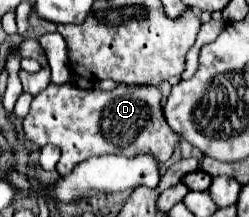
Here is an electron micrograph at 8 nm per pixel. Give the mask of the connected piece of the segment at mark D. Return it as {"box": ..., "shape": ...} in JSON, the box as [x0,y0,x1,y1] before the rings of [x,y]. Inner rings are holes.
{"box":[22,82,180,172],"shape":[[[72,82],[50,84],[32,100],[30,114],[22,122],[26,140],[36,146],[58,146],[62,156],[58,172],[70,172],[80,160],[100,154],[156,152],[160,162],[166,162],[180,136],[168,126],[162,110],[162,92],[156,86],[118,84],[112,90],[82,90]]]}

